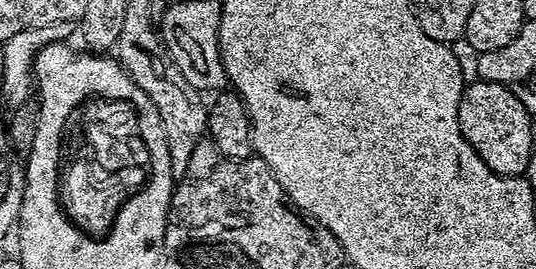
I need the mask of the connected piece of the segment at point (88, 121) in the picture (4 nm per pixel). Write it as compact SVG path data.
M66 43L46 45L34 61L36 89L42 92L42 101L38 105L36 143L32 143L30 153L80 151L78 139L86 127L96 127L114 141L126 135L147 135L142 125L110 125L120 107L148 99L117 60L110 55L95 55L89 51L73 53L68 46Z

